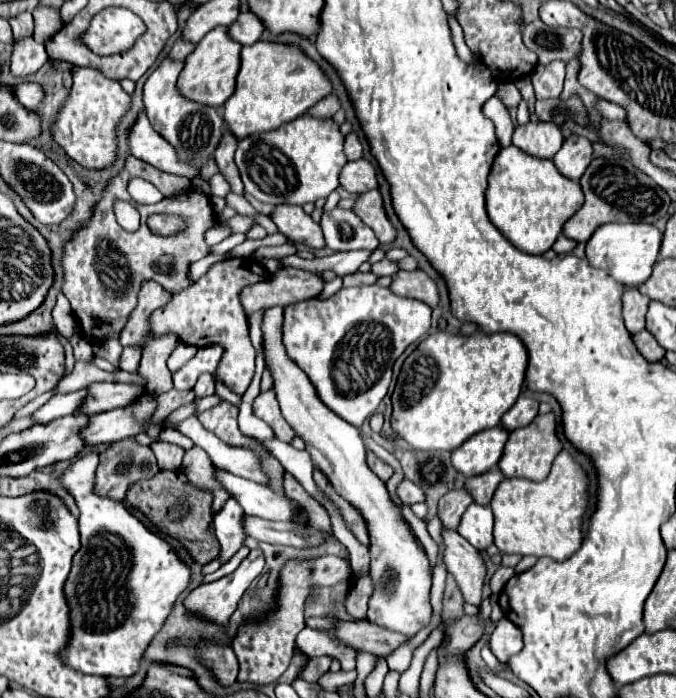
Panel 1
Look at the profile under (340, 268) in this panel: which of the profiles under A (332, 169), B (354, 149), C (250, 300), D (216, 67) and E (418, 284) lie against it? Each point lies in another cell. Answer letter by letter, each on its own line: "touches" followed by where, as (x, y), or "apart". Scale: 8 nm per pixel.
A: apart
B: apart
C: touches (302, 268)
D: apart
E: apart

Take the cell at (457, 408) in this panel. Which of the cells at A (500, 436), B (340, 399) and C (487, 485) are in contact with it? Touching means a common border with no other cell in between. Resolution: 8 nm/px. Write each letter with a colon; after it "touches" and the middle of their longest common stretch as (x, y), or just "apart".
A: touches (474, 434)
B: touches (423, 338)
C: apart

